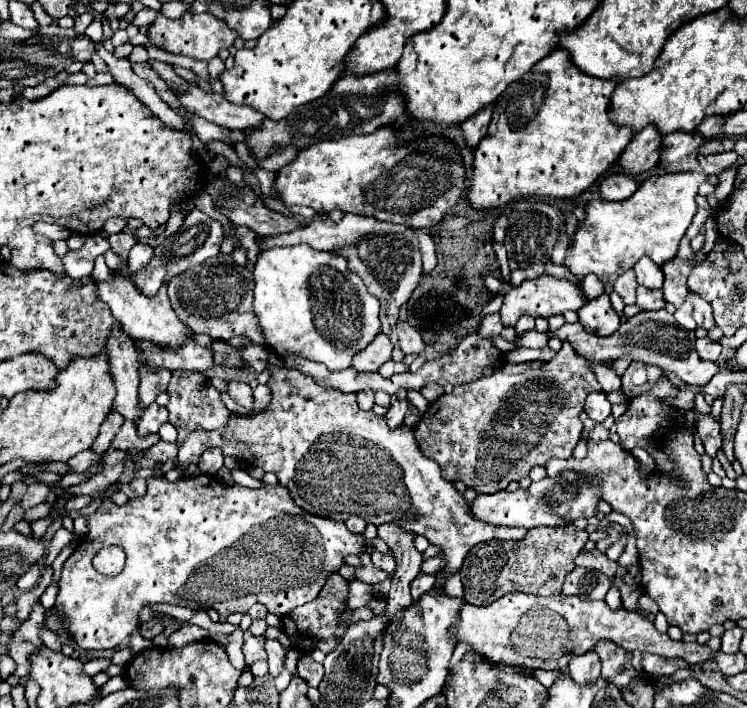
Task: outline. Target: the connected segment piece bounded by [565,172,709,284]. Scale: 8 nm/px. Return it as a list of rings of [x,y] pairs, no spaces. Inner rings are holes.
[[[675,172],[647,178],[641,188],[623,202],[593,200],[587,204],[587,218],[577,226],[575,244],[567,250],[565,266],[579,278],[595,272],[603,284],[613,284],[617,276],[631,270],[643,256],[655,264],[671,262],[679,252],[679,242],[685,236],[697,212],[695,196],[699,186],[709,178],[697,172]]]

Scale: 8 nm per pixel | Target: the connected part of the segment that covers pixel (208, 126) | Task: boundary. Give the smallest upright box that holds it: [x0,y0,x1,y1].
[187,112,245,144]

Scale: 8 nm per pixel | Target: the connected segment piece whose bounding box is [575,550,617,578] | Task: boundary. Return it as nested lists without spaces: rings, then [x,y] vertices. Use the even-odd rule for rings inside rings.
[[[581,552],[577,558],[575,558],[575,564],[577,566],[585,566],[585,568],[595,568],[603,574],[607,574],[607,578],[613,578],[615,576],[615,570],[617,570],[617,564],[613,560],[609,560],[605,556],[605,552]]]

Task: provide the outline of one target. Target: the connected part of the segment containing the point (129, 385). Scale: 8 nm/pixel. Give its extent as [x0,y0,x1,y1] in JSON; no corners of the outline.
[107,326,139,420]

